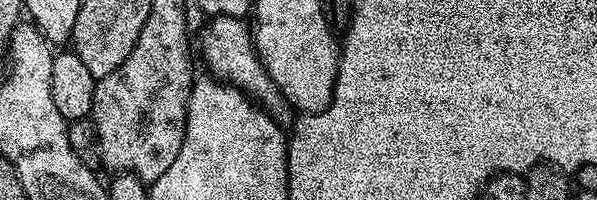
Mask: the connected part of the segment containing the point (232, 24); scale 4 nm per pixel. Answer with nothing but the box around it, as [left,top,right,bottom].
[204,16,294,124]

